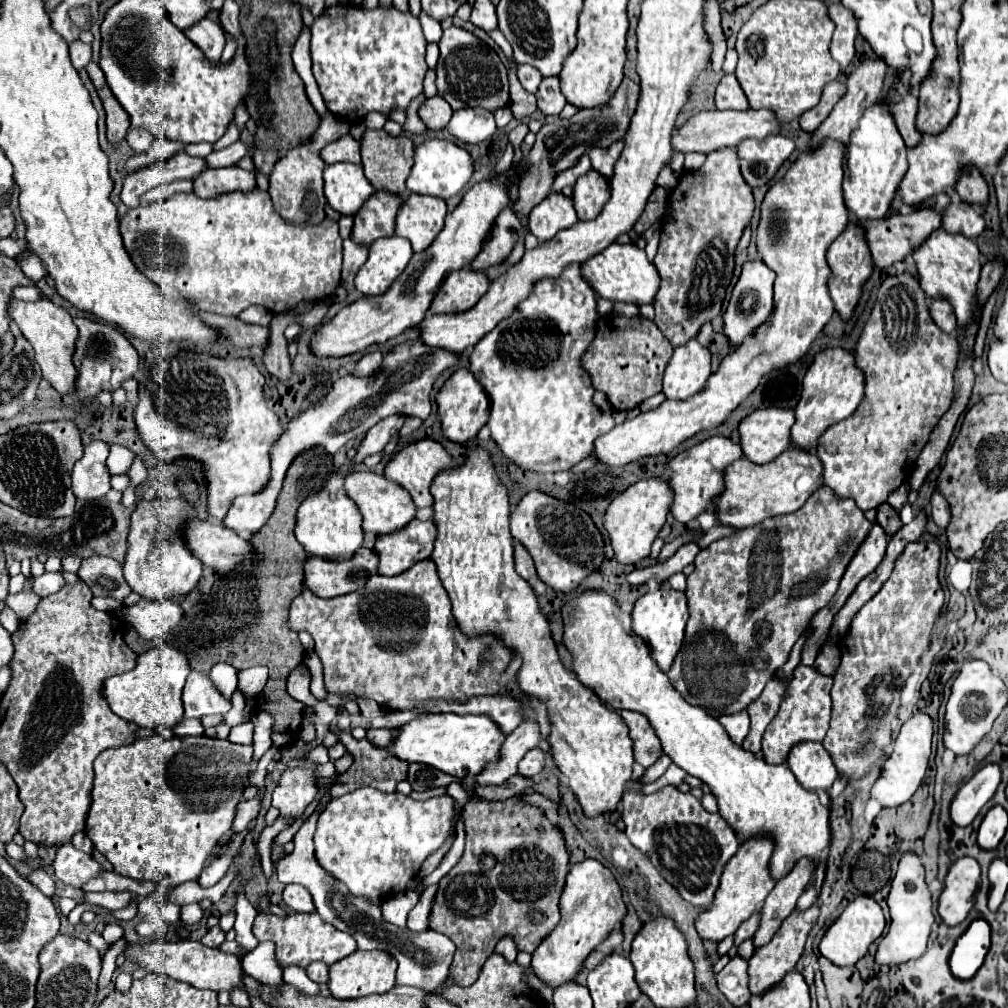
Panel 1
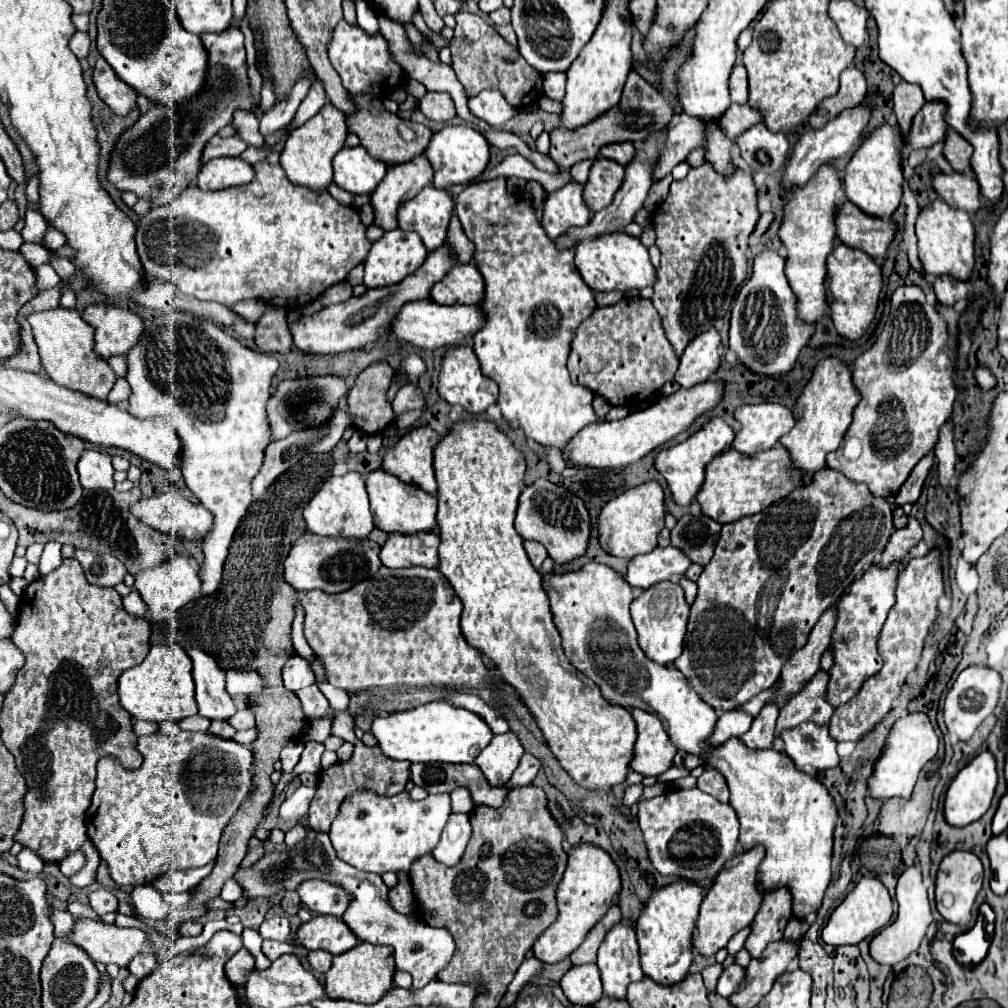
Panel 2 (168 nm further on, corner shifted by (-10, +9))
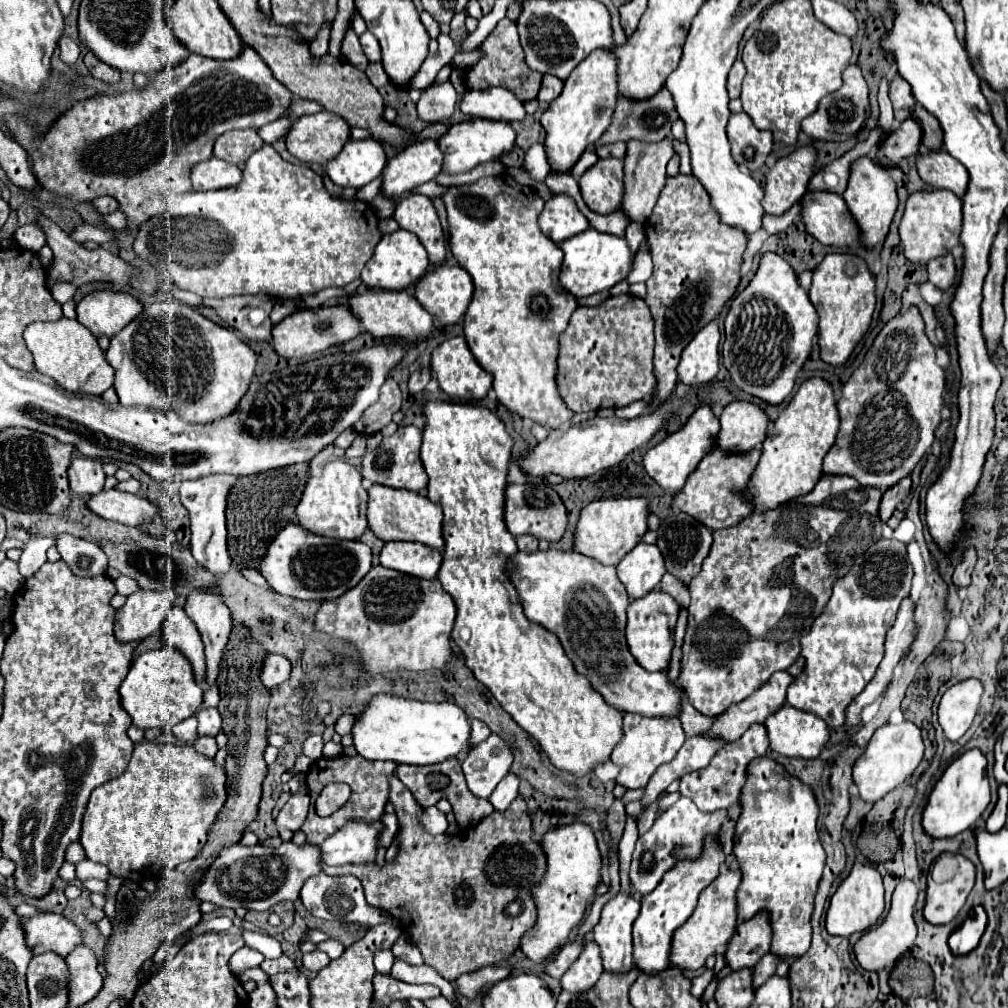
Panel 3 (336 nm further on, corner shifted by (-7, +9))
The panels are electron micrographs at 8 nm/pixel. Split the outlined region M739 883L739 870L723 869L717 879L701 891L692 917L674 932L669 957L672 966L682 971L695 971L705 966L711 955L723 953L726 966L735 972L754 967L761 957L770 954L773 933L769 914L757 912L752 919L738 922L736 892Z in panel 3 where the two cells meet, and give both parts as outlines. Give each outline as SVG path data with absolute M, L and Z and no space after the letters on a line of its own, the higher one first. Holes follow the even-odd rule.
M723 869L717 879L701 891L692 917L674 932L669 957L672 966L682 971L695 971L705 966L705 961L711 955L724 952L738 925L736 892L739 883L739 870Z
M764 911L757 912L752 919L738 922L723 952L726 966L732 972L754 967L761 957L770 954L772 935L769 914Z

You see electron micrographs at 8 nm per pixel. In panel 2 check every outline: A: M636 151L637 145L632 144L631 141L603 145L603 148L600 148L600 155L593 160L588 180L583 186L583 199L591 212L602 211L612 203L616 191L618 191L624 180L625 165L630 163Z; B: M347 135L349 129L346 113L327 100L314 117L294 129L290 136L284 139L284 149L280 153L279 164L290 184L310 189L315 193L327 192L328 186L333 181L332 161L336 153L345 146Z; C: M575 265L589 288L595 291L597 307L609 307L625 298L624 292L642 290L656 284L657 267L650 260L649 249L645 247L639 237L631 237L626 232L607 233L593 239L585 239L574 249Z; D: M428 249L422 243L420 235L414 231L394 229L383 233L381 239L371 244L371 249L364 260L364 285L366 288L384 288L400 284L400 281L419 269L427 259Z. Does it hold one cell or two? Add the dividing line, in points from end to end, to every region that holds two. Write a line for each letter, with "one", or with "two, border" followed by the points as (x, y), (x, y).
A: two, border (600, 156), (611, 158), (624, 166)
B: one
C: two, border (595, 292), (610, 290), (623, 292)
D: one

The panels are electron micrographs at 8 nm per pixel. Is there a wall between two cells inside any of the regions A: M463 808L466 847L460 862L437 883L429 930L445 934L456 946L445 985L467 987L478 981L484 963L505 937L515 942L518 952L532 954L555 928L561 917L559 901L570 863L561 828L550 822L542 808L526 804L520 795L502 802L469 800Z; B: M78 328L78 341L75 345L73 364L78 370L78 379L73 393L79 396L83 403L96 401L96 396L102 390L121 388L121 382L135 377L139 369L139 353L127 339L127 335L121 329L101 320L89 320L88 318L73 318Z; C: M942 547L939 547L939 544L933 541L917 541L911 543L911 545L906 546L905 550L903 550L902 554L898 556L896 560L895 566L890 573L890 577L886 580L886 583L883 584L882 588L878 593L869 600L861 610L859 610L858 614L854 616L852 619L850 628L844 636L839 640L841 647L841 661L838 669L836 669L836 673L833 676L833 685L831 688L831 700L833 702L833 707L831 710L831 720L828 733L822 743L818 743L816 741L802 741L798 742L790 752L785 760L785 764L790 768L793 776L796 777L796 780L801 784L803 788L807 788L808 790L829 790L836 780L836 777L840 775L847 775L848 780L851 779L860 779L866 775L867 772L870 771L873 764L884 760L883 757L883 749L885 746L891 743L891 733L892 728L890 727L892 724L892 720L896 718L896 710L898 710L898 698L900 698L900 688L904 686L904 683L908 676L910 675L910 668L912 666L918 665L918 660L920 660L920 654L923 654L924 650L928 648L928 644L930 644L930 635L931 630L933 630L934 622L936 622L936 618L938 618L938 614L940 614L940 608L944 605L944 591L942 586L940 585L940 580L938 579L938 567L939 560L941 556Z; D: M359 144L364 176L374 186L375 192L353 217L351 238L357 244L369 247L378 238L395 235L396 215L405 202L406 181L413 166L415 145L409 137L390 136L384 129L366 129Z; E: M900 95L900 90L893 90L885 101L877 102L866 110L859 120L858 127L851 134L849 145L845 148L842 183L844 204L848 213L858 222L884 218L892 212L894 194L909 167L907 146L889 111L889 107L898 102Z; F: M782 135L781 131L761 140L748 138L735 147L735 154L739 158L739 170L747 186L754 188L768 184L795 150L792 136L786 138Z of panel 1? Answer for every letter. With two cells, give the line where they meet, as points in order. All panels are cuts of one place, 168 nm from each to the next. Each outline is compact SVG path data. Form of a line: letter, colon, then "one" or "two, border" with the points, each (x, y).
A: one
B: one
C: two, border (821, 743), (831, 758), (839, 773)
D: two, border (375, 189), (388, 189), (404, 196)
E: one
F: one

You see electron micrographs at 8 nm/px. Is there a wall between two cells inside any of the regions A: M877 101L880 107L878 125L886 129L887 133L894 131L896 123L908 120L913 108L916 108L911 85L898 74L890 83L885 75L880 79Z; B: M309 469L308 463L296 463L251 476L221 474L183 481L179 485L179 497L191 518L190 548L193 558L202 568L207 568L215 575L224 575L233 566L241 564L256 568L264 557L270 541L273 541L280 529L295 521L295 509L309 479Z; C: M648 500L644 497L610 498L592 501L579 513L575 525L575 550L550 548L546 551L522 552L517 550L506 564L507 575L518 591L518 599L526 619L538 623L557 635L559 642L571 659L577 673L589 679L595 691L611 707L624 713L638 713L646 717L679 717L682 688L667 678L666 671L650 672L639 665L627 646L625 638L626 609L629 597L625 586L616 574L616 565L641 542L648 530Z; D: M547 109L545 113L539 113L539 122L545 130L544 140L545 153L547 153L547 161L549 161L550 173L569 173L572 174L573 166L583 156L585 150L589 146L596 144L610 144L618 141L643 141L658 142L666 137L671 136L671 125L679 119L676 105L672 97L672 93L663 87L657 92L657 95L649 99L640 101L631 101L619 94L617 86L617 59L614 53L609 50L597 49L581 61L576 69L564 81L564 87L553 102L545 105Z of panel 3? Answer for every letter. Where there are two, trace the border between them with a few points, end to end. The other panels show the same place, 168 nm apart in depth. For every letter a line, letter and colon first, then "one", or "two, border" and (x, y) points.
A: two, border (889, 83), (887, 96), (891, 103), (893, 118), (896, 122)
B: two, border (238, 476), (236, 483), (228, 491), (224, 513), (227, 552), (234, 565)
C: two, border (575, 550), (594, 558), (602, 564), (615, 566)
D: two, border (619, 94), (611, 120), (608, 127), (598, 138), (598, 143)

